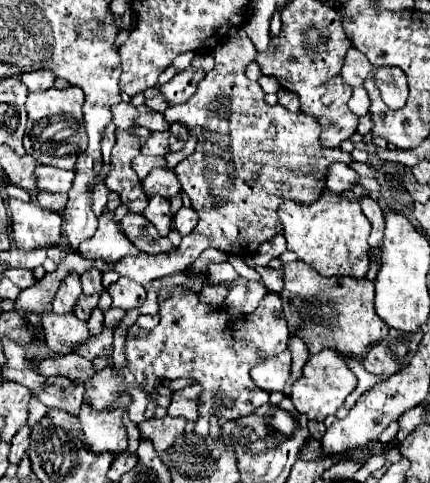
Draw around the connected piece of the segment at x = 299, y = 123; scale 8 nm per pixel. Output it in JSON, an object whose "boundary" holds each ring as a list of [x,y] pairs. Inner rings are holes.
{"boundary":[[[243,27],[231,29],[223,41],[215,47],[215,67],[205,75],[205,79],[199,83],[197,93],[183,105],[171,105],[165,111],[165,119],[167,123],[171,121],[181,121],[185,123],[187,129],[195,131],[199,141],[197,141],[197,149],[193,155],[185,157],[173,171],[181,183],[181,189],[189,195],[191,206],[199,213],[199,223],[197,227],[183,237],[181,245],[169,253],[169,255],[147,255],[141,253],[137,257],[125,257],[123,261],[119,261],[117,265],[105,265],[103,261],[85,261],[81,255],[69,251],[59,267],[53,273],[47,273],[43,279],[39,279],[33,287],[21,291],[17,305],[21,309],[29,309],[33,313],[47,313],[51,311],[51,301],[61,285],[61,281],[65,279],[65,275],[69,271],[77,271],[79,275],[91,267],[97,267],[101,271],[105,269],[113,269],[119,275],[137,281],[139,285],[147,285],[153,279],[159,277],[167,277],[167,275],[175,275],[183,269],[187,269],[205,249],[209,247],[217,247],[229,255],[239,255],[239,257],[247,257],[251,253],[255,253],[265,241],[269,241],[271,237],[275,237],[277,233],[283,233],[281,221],[277,217],[277,209],[283,201],[291,199],[297,203],[313,203],[321,197],[321,193],[325,191],[325,177],[327,177],[327,169],[333,163],[353,163],[351,153],[345,153],[339,149],[325,149],[319,141],[321,135],[321,125],[317,121],[317,117],[309,117],[305,113],[291,113],[289,109],[281,107],[281,105],[267,105],[265,103],[265,93],[259,87],[257,81],[249,81],[245,77],[245,67],[255,59],[255,45],[253,41],[247,37],[247,33],[243,31]]]}

